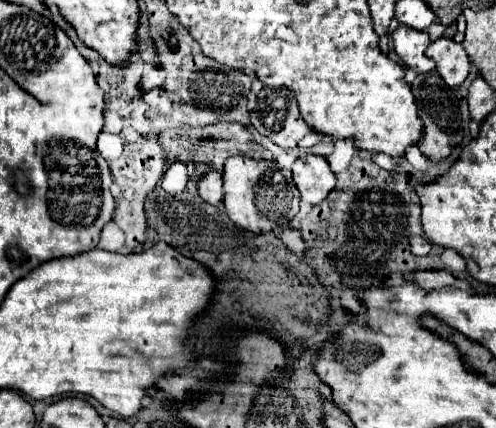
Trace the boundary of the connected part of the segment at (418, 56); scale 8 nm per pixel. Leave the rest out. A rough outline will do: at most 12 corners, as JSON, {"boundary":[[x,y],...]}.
{"boundary":[[406,25],[392,33],[400,59],[416,73],[434,69],[430,37]]}

